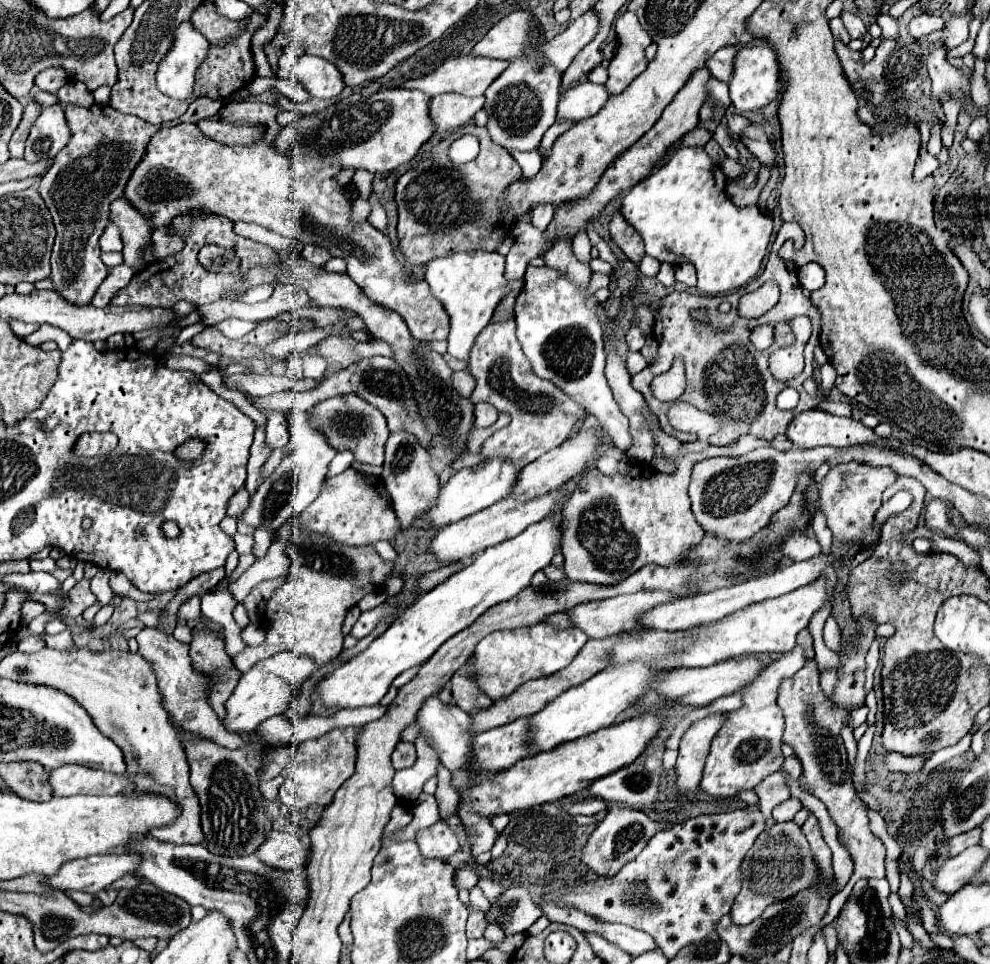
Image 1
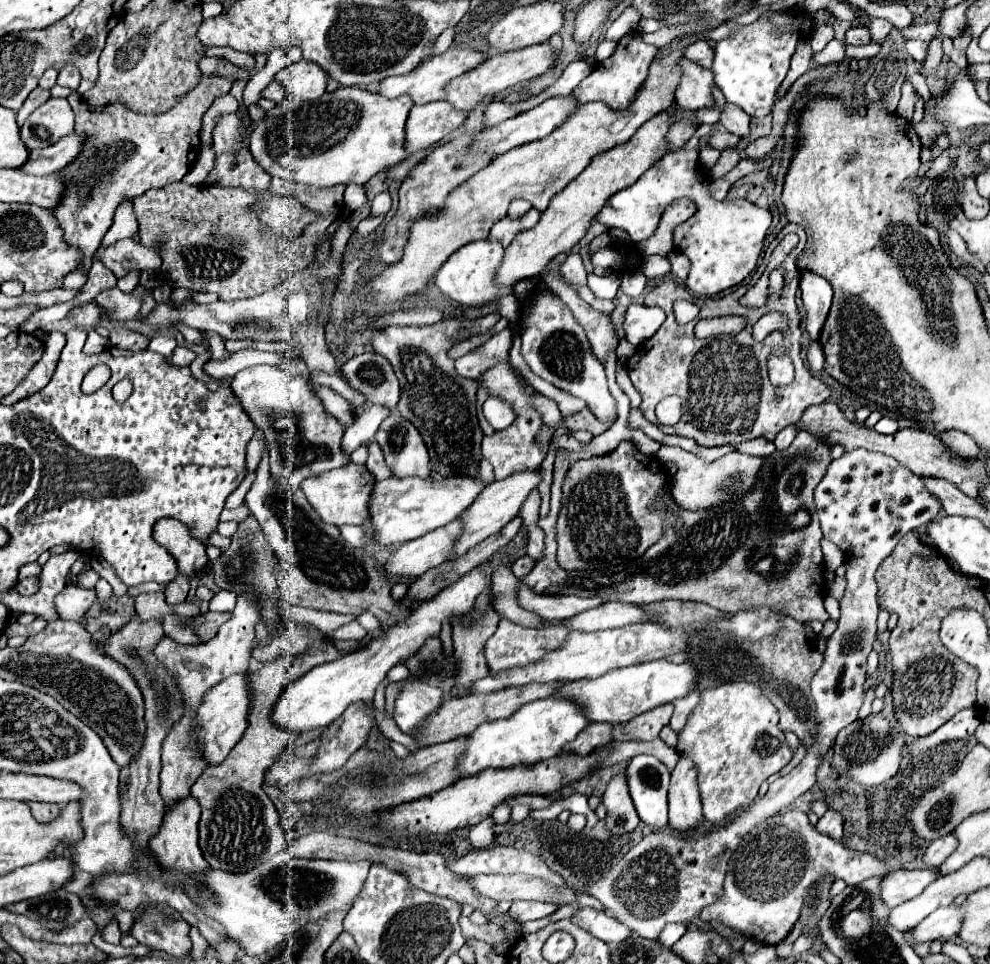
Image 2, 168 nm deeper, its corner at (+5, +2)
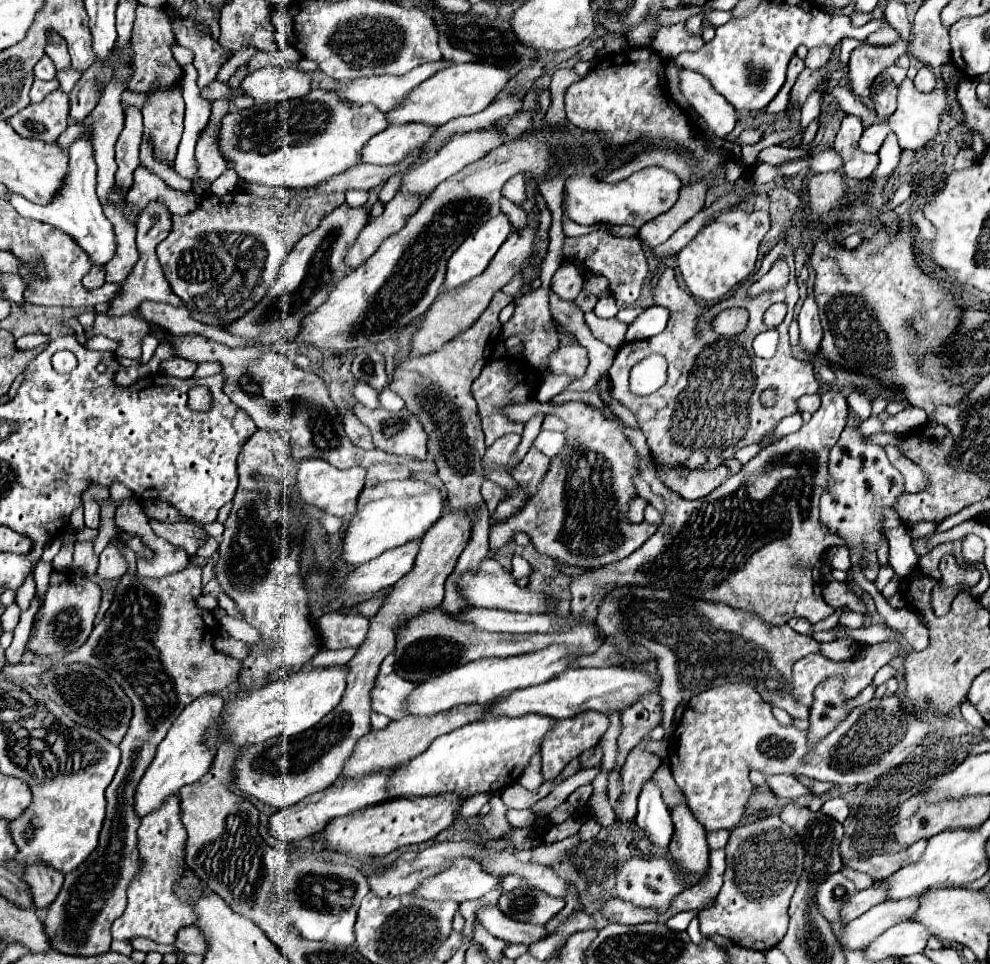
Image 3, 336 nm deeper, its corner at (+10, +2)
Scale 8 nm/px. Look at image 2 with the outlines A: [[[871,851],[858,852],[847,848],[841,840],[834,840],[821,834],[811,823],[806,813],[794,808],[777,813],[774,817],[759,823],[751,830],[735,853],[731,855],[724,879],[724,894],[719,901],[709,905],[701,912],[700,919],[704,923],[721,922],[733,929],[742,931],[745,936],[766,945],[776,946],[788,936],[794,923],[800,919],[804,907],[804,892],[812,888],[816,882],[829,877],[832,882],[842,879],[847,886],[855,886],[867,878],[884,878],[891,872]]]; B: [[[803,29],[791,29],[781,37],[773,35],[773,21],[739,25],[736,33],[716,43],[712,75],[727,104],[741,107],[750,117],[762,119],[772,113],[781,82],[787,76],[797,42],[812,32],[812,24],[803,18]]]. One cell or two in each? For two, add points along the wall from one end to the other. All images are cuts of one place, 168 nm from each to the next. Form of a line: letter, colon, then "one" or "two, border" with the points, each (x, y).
A: one
B: one

